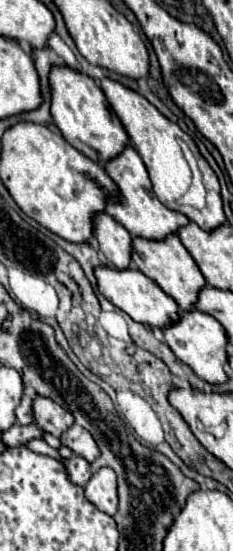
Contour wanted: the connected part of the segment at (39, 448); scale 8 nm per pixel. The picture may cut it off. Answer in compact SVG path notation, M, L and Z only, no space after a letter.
M32 439L26 444L26 447L36 453L48 455L61 461L58 450L50 447L43 439Z

